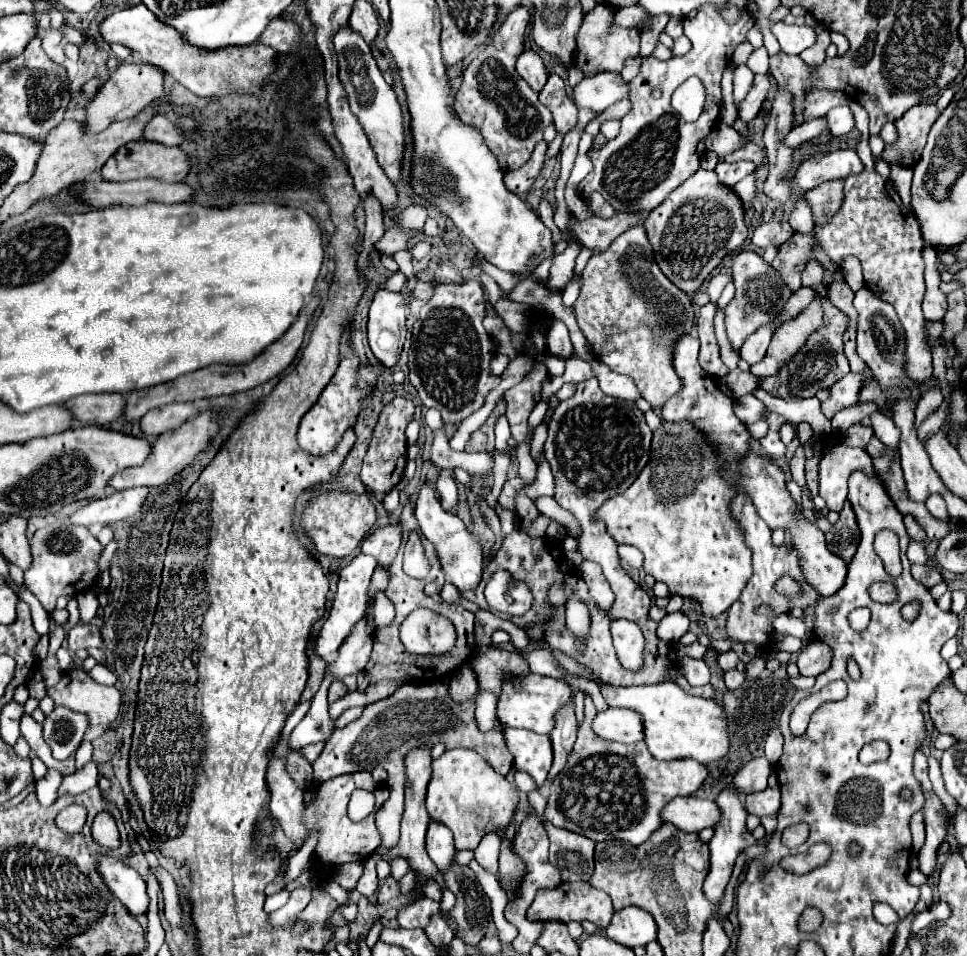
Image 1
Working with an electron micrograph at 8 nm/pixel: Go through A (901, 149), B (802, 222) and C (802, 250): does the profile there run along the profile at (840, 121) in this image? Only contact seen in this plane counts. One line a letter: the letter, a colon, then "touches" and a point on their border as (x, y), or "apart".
A: apart
B: apart
C: touches (852, 114)

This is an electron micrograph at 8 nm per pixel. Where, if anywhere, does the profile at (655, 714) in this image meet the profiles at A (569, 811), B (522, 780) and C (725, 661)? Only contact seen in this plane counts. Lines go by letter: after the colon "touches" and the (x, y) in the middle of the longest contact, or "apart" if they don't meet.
A: touches (671, 759)
B: apart
C: apart

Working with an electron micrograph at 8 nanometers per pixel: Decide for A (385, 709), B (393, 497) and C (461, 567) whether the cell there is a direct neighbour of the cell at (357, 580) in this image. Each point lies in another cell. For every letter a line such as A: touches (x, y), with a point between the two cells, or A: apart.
A: apart
B: apart
C: apart

